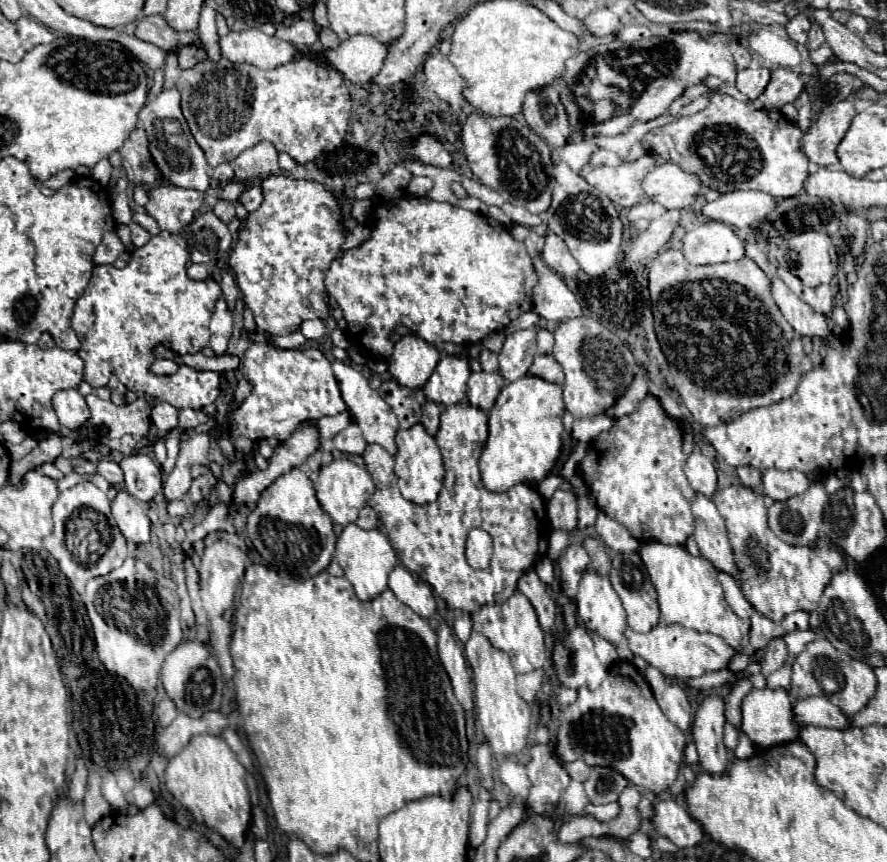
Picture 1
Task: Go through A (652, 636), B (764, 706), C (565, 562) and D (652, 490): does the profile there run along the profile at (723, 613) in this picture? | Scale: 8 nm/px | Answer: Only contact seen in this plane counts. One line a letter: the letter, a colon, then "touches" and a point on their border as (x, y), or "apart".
A: touches (698, 631)
B: apart
C: apart
D: touches (663, 543)

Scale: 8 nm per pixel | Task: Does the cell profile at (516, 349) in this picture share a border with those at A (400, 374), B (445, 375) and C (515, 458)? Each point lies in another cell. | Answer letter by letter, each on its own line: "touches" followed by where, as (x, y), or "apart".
A: apart
B: apart
C: touches (517, 379)

